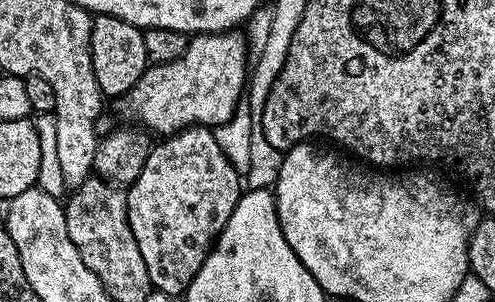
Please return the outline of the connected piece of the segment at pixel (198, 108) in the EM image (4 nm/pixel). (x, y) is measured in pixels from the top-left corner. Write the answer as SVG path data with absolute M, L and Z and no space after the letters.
M238 31L192 35L181 58L164 64L151 64L141 78L137 78L135 85L118 97L119 112L127 119L124 121L142 126L159 138L172 136L183 128L225 124L233 118L244 99L249 75L247 60L248 42Z

